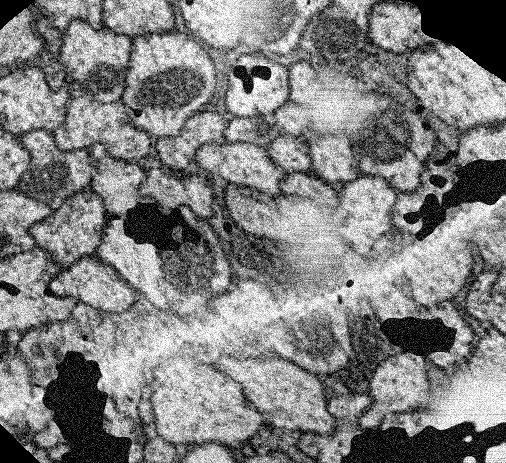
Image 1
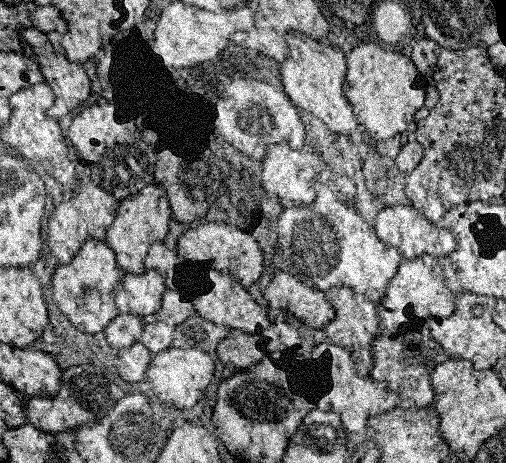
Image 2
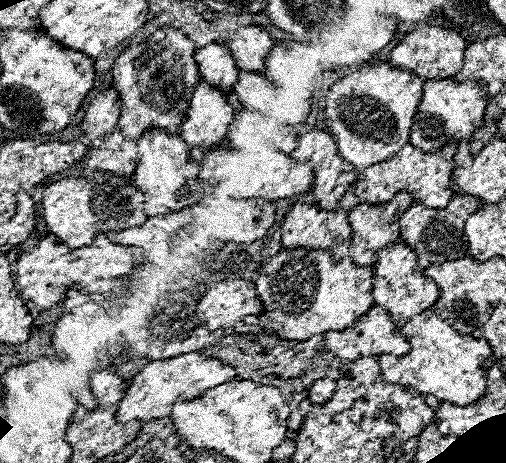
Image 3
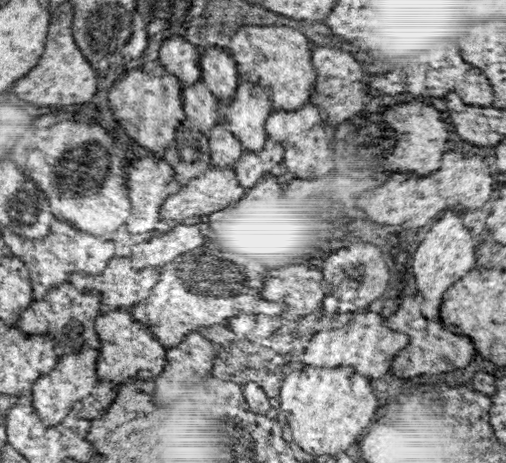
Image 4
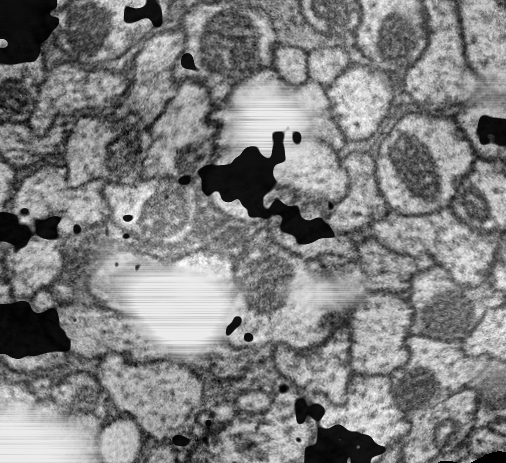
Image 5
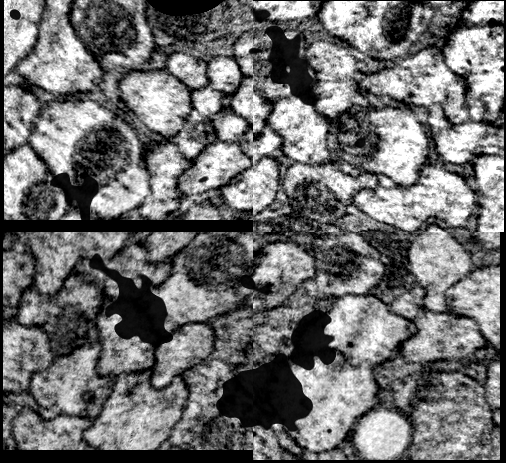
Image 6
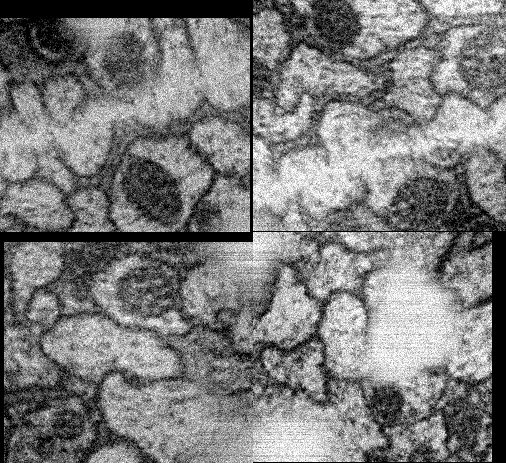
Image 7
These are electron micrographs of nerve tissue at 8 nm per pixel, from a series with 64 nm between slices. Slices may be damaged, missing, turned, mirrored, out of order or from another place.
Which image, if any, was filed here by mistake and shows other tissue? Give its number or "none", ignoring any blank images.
none

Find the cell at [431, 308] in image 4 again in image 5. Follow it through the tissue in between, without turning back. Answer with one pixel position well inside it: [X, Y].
[34, 262]

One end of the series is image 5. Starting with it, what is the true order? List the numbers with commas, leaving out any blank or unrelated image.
5, 7, 3, 1, 6, 2, 4

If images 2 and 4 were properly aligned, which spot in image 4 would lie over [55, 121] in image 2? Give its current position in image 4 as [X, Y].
[446, 96]

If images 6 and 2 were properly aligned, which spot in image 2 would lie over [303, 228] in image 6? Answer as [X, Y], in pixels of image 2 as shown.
[234, 173]

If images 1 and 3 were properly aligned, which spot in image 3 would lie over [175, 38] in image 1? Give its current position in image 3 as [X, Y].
[387, 68]

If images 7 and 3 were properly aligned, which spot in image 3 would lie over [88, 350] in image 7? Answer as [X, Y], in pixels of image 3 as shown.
[147, 397]

